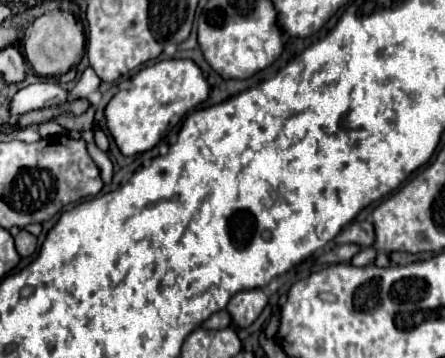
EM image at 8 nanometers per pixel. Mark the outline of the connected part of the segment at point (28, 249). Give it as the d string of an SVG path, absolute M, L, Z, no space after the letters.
M22 229L16 235L16 251L20 253L20 257L30 257L36 251L36 245L38 245L38 241L36 241L36 237L32 233Z

